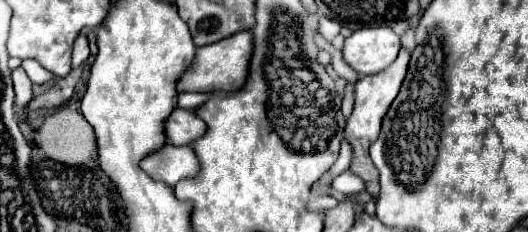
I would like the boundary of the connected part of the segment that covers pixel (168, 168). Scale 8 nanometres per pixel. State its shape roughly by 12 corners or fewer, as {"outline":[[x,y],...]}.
{"outline":[[163,146],[141,168],[167,186],[199,170],[191,146]]}

